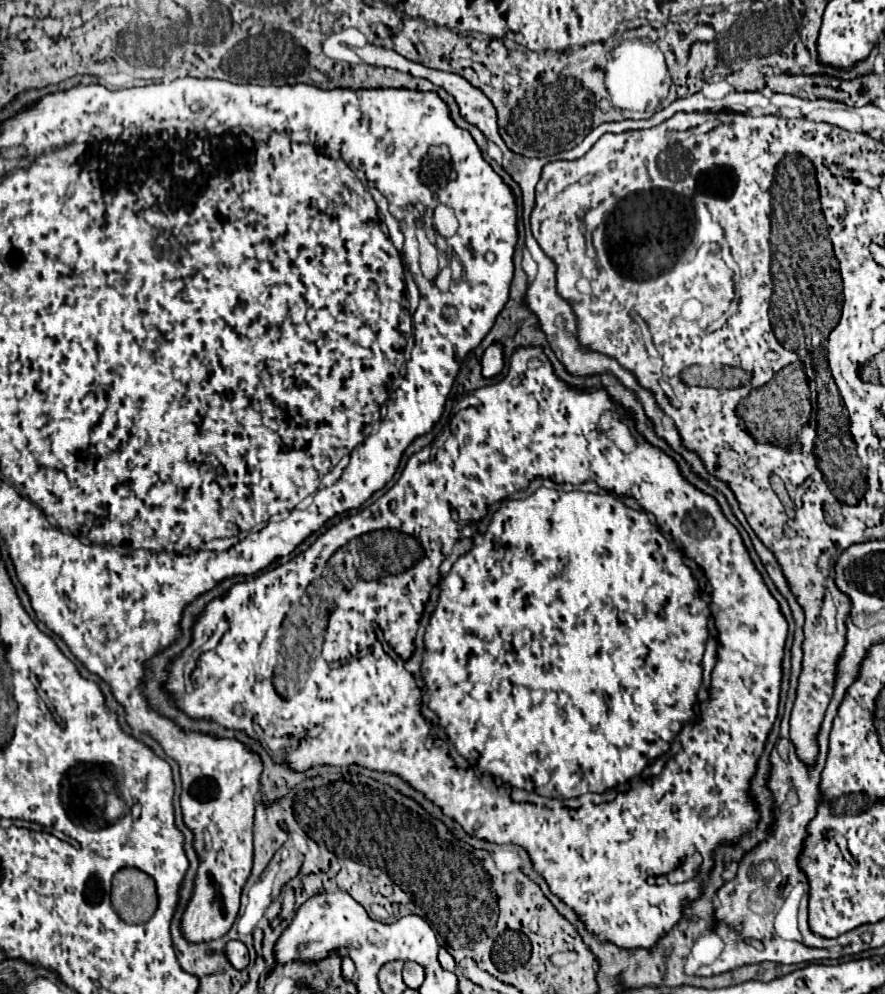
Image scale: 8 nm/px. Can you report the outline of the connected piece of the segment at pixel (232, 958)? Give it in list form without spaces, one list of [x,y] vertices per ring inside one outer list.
[[[228,941],[226,947],[224,947],[224,955],[228,959],[228,963],[236,969],[236,971],[244,971],[250,963],[250,957],[248,957],[248,949],[242,941]]]

